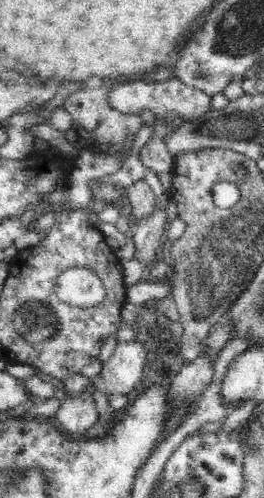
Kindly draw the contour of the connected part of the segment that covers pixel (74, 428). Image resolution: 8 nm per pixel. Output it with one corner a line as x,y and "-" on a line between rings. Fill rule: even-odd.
87,392
68,397
55,415
63,433
70,437
82,437
90,427
94,427
98,421
96,402
94,394

